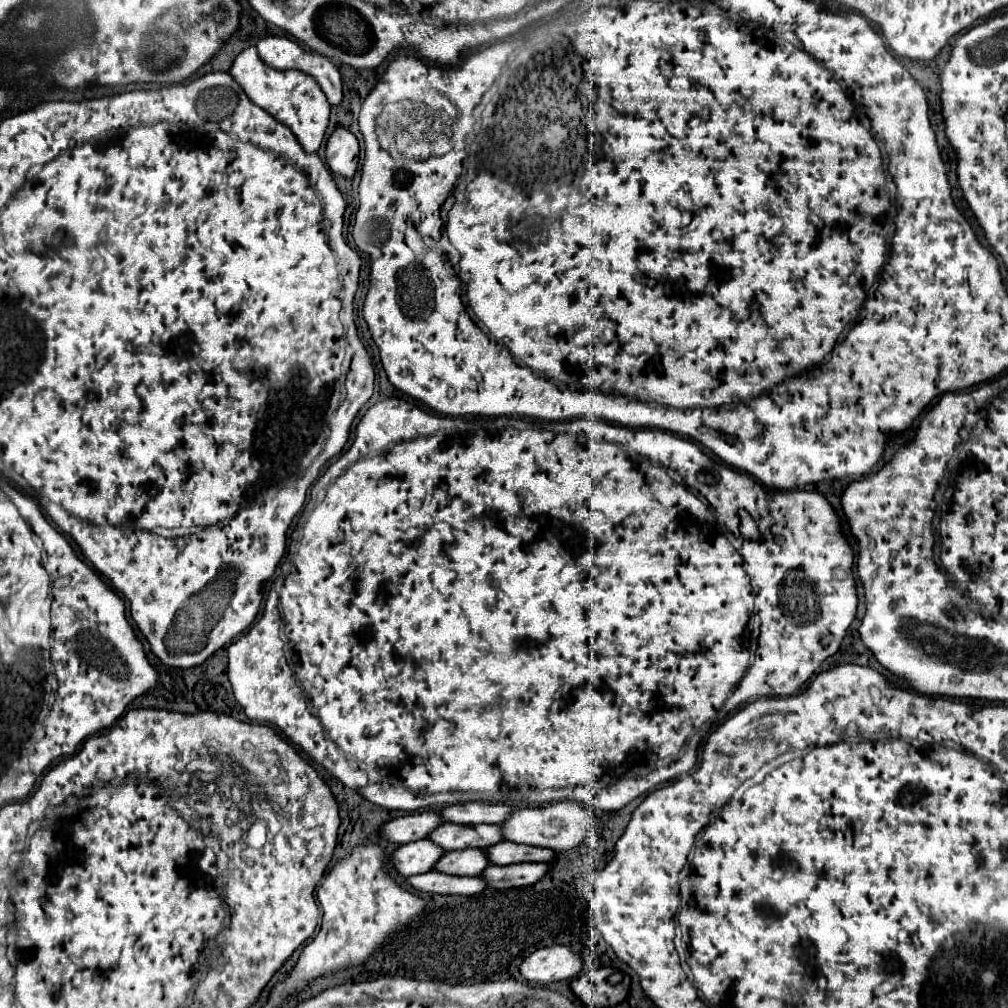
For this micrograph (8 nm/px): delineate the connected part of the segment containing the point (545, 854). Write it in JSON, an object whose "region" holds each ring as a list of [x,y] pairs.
{"region":[[[500,841],[498,845],[492,845],[488,849],[490,849],[490,861],[494,865],[512,865],[512,863],[524,863],[524,861],[550,863],[556,857],[556,851],[552,849],[542,849],[542,847],[522,845],[512,841]]]}

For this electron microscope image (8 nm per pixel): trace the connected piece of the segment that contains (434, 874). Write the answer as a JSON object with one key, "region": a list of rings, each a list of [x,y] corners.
{"region":[[[436,869],[408,877],[408,883],[422,893],[438,893],[438,895],[476,895],[486,889],[484,877],[458,877],[446,875]]]}

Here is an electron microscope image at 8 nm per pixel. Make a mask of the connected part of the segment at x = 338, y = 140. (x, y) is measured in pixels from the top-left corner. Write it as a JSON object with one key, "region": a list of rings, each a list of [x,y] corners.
{"region":[[[336,127],[326,143],[326,163],[328,167],[344,177],[352,177],[356,171],[354,159],[358,155],[358,139],[346,129],[346,127]]]}

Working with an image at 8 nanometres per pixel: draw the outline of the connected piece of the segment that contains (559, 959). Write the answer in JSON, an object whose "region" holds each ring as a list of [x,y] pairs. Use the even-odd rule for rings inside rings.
{"region":[[[550,945],[536,949],[522,965],[520,973],[534,985],[548,985],[574,977],[582,971],[582,957],[566,945]]]}

